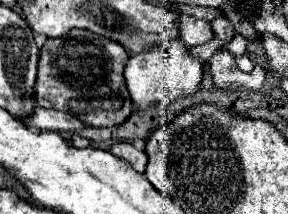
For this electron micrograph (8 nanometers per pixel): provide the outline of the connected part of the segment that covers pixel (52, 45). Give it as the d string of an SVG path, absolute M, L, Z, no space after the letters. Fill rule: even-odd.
M73 28L67 36L47 38L37 64L37 106L75 114L85 126L93 128L121 126L133 112L133 100L123 78L127 58L129 54L121 44L91 30Z

